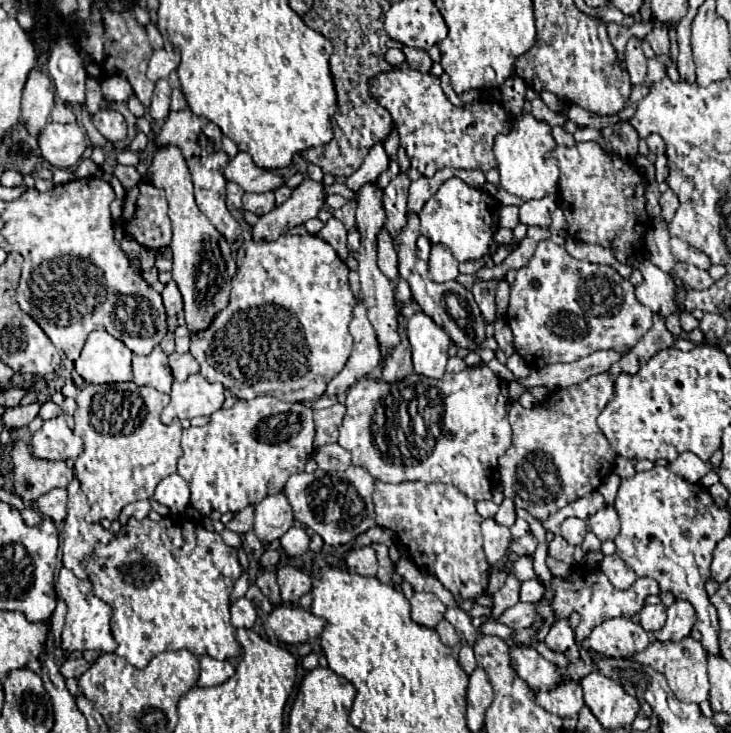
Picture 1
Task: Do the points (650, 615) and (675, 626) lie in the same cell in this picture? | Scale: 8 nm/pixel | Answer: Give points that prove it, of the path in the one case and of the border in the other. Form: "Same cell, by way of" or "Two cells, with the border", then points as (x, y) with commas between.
Two cells, with the border (651, 634), (663, 628), (664, 623), (666, 622), (666, 607)

